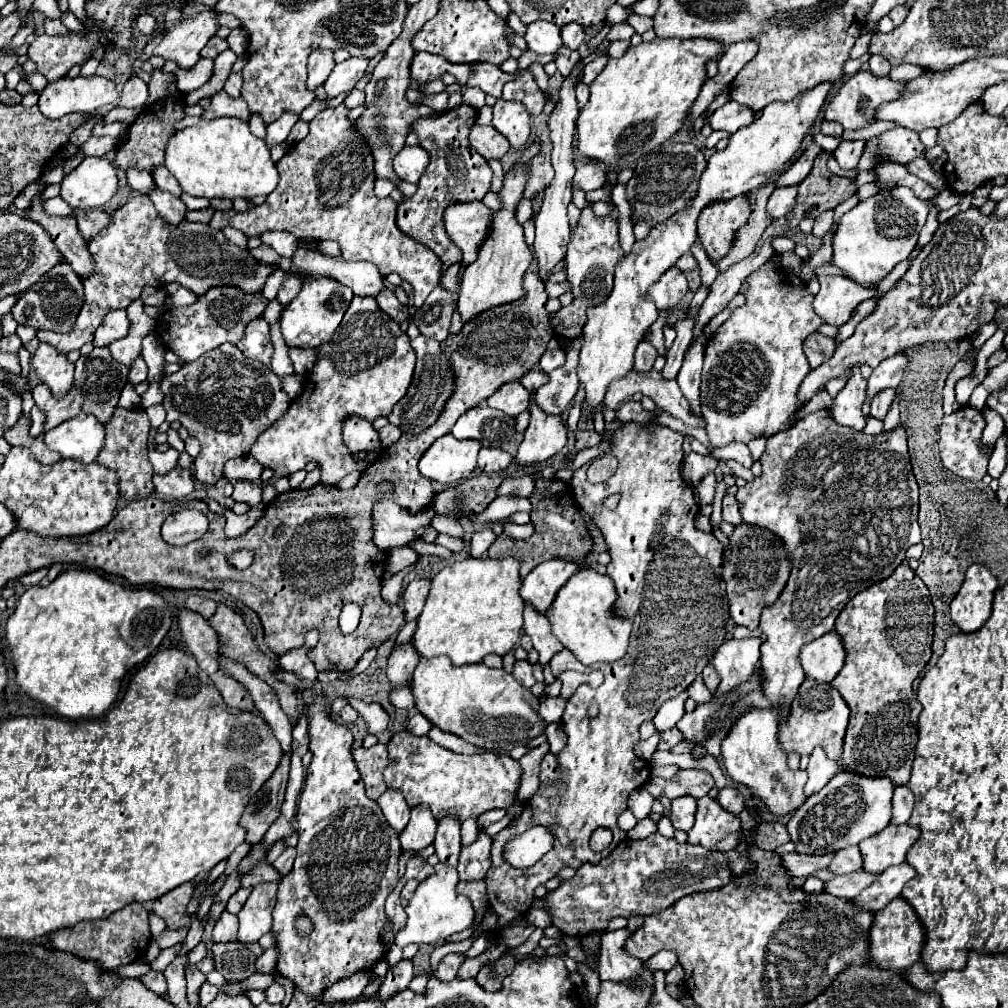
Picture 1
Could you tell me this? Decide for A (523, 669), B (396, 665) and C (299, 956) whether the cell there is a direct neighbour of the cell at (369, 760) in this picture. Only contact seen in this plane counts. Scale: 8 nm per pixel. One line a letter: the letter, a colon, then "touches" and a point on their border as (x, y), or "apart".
A: apart
B: apart
C: touches (360, 777)

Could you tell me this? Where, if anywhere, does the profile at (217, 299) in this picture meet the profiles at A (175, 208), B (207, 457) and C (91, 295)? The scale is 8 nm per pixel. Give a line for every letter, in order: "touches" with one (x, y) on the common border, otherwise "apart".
A: apart
B: touches (210, 350)
C: touches (231, 285)

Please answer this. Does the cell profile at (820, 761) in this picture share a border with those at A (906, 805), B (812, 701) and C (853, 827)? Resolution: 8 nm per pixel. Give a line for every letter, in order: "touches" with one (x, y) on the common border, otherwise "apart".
A: apart
B: touches (825, 753)
C: touches (825, 784)

